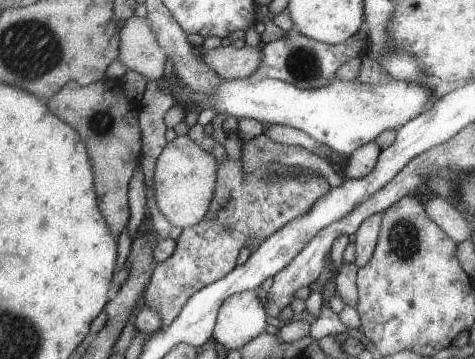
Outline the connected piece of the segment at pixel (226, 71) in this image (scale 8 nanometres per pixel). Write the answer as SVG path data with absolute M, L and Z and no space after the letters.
M245 44L241 49L232 45L219 46L212 50L201 50L199 59L213 69L220 79L243 79L259 69L263 60L261 46L249 47Z

